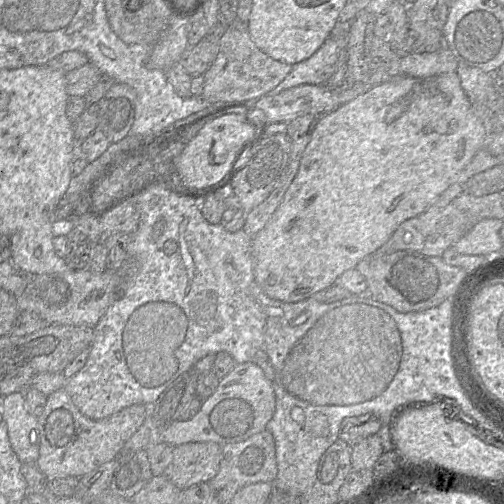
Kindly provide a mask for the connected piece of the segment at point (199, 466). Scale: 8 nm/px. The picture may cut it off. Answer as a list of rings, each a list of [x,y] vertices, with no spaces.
[[[189,442],[176,446],[164,476],[181,490],[209,482],[220,470],[222,447],[215,442]]]

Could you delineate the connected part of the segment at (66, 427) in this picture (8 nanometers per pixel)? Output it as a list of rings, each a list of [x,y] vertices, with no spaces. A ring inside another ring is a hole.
[[[61,388],[47,396],[45,408],[37,418],[40,445],[35,464],[46,479],[67,476],[80,478],[116,459],[147,416],[146,406],[137,404],[105,419],[91,420],[79,411],[68,393]]]

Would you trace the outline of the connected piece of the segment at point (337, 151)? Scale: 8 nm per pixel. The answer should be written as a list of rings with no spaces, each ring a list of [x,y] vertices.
[[[456,72],[424,78],[395,77],[374,86],[336,110],[317,118],[318,120],[301,157],[295,178],[268,222],[252,238],[255,281],[268,297],[280,302],[300,302],[336,284],[342,273],[355,268],[364,257],[374,253],[384,245],[402,222],[426,211],[470,163],[475,154],[485,147],[489,139],[488,130],[475,114]]]

